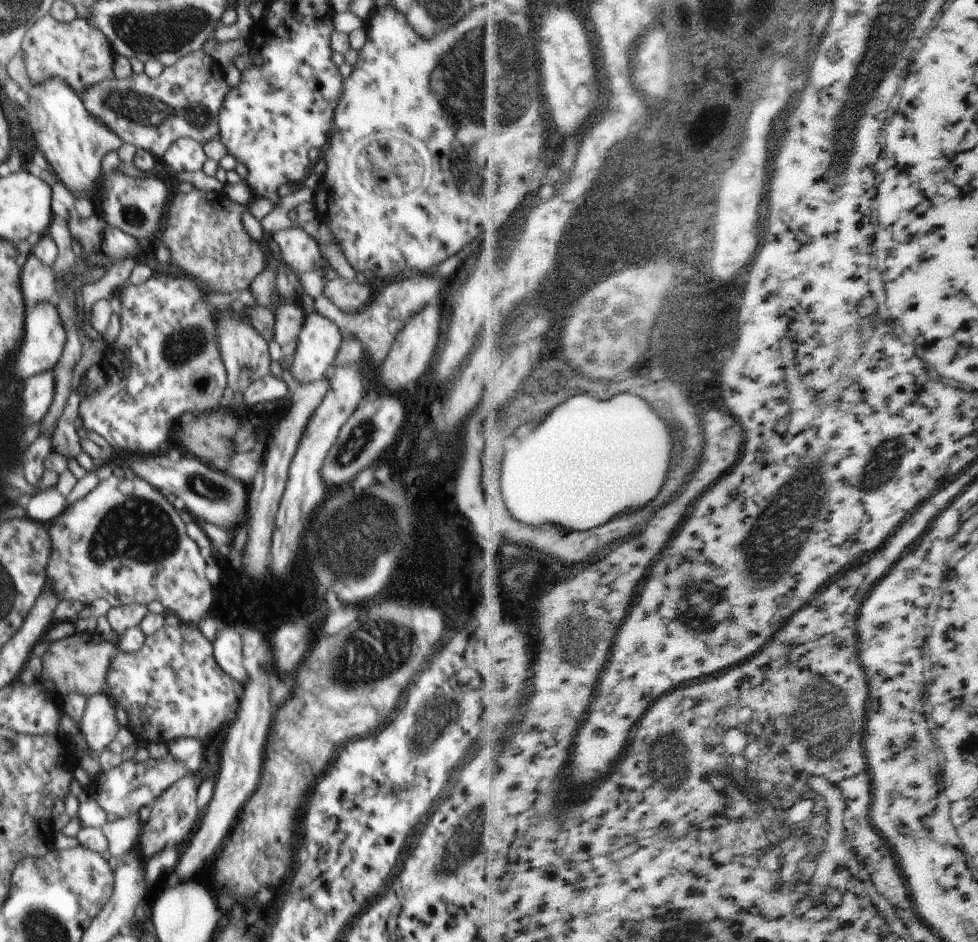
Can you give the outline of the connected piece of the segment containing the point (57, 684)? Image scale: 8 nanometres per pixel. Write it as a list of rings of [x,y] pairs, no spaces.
[[[98,632],[74,633],[68,638],[52,642],[42,656],[42,670],[40,682],[56,692],[60,698],[65,698],[72,692],[89,697],[106,691],[106,674],[110,662],[119,651],[115,640],[104,640]]]

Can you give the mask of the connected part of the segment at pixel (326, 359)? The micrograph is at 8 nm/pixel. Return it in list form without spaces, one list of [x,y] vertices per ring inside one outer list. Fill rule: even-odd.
[[[313,311],[305,317],[290,371],[298,382],[316,382],[332,368],[343,335],[332,320]]]

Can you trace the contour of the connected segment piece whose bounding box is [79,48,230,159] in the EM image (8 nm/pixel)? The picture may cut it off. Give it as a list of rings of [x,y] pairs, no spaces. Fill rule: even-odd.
[[[203,48],[172,66],[162,67],[156,78],[148,78],[146,73],[133,73],[124,79],[116,77],[88,86],[79,97],[86,110],[100,118],[124,143],[134,144],[162,159],[164,152],[180,138],[191,138],[201,145],[218,138],[218,113],[228,90],[224,68]]]

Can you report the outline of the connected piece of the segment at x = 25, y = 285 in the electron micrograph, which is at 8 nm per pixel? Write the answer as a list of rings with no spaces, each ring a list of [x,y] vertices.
[[[30,253],[22,267],[22,278],[20,278],[24,300],[32,304],[52,300],[56,292],[56,279],[52,266],[42,264],[34,254]]]

